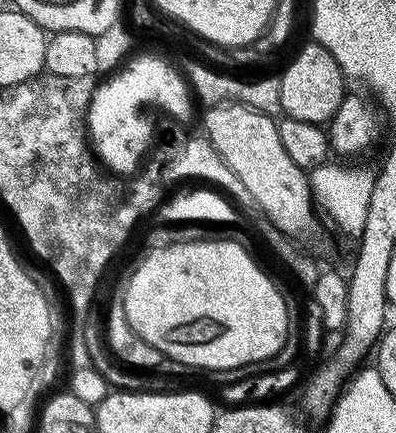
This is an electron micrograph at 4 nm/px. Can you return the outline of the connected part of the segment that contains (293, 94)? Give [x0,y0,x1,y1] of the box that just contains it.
[280,46,348,123]

